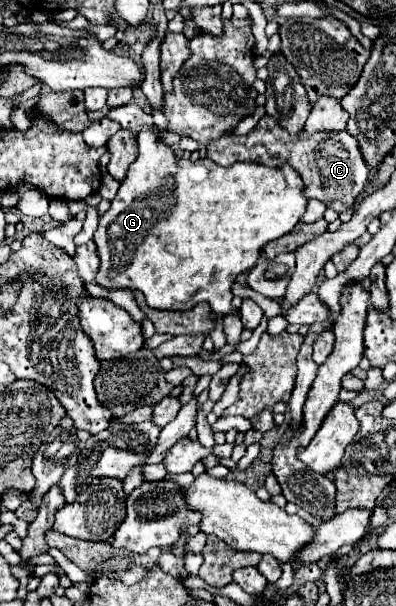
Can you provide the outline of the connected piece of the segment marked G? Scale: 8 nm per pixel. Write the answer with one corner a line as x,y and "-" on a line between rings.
145,125
137,137
137,159
129,165
129,173
125,177
125,181
121,183
119,191
117,191
117,197
111,201
111,207
107,213
103,213
99,217
99,227
95,231
95,245
97,245
97,251
99,251
99,259
101,259
101,267
99,267
99,273
97,273
97,283
105,289
139,289
149,307
155,307
155,309
171,309
171,311
185,311
189,307
193,307
195,303
199,301
207,301
211,305
211,309
219,315
235,315
237,309
231,305
231,299
233,299
233,293
231,293
231,285
235,281
235,277
247,269
251,269
257,259
259,259
259,253
263,249
263,245
267,245
269,241
275,241
283,235
287,235
289,231
293,231
293,227
301,221
303,213
307,209
307,197
303,195
303,181
301,177
297,175
297,171
293,167
289,167
289,163
281,163
279,167
267,167
263,163
233,163
229,167
221,167
217,163
213,163
211,159
197,159
197,161
191,161
191,159
179,159
173,149
163,141
163,133
155,127
155,125

